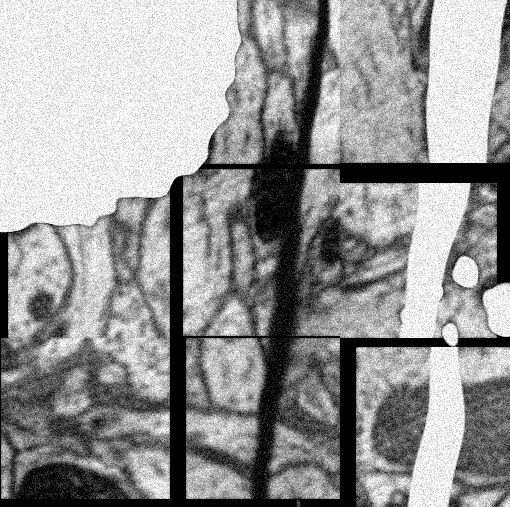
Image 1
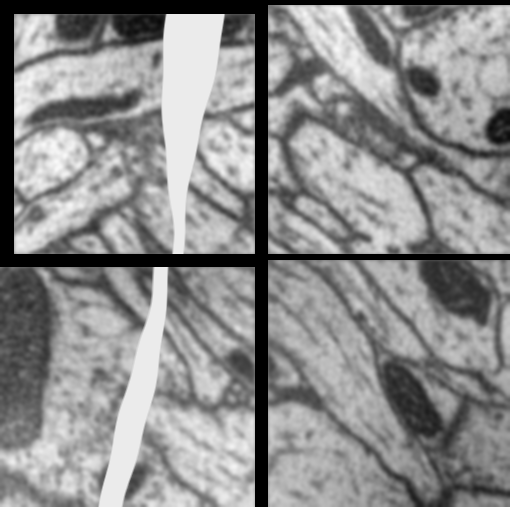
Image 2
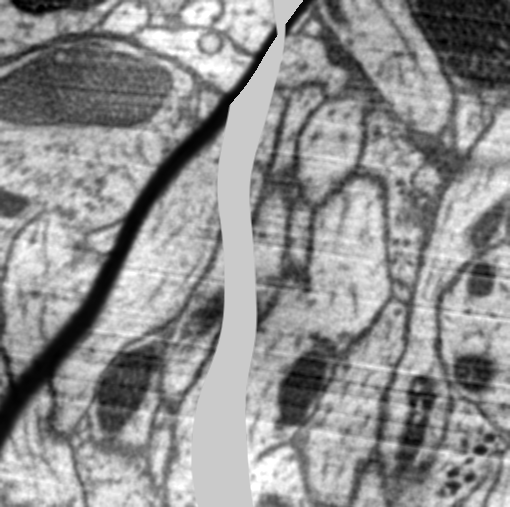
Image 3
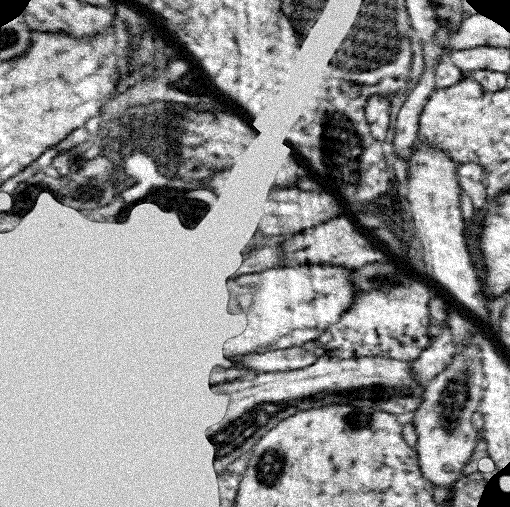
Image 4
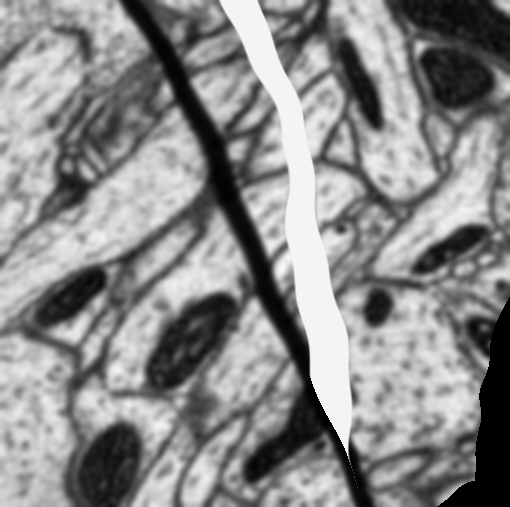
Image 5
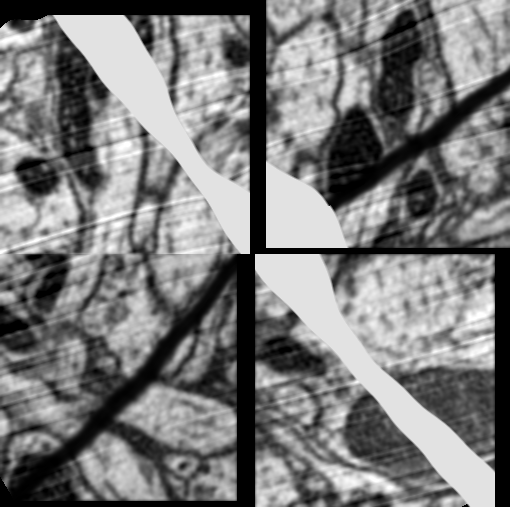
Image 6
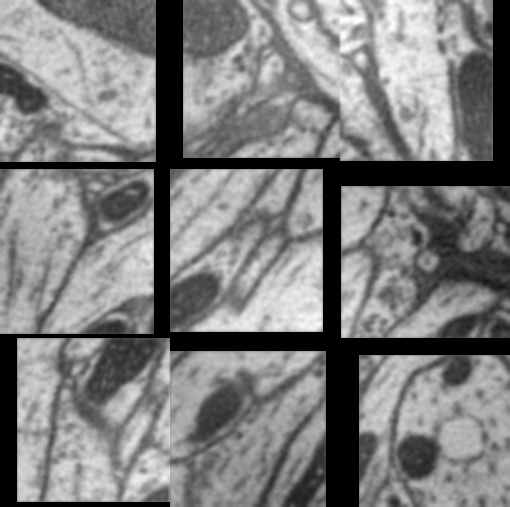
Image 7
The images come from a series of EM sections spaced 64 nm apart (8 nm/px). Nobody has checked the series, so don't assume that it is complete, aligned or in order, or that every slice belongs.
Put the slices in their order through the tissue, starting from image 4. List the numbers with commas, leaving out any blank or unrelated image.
4, 6, 1, 7, 3, 2, 5

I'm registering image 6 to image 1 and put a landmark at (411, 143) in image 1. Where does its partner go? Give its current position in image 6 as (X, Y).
(505, 126)

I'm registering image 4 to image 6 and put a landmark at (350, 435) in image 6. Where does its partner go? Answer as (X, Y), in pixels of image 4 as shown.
(388, 61)

